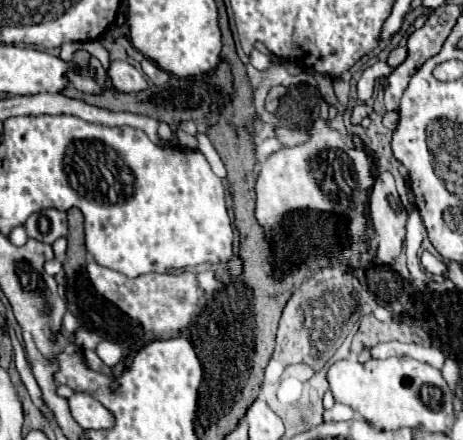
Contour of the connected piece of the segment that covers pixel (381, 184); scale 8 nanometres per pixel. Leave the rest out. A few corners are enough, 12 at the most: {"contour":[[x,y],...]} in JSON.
{"contour":[[377,173],[369,217],[377,258],[391,265],[403,249],[409,211],[391,173]]}

